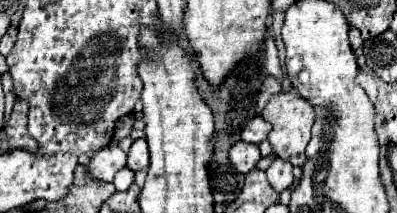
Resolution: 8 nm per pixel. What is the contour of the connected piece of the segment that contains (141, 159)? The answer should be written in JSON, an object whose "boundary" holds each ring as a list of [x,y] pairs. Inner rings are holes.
{"boundary":[[[136,139],[130,153],[128,153],[128,169],[130,171],[140,171],[140,169],[146,169],[150,163],[150,157],[148,157],[148,145],[146,145],[146,139]]]}

